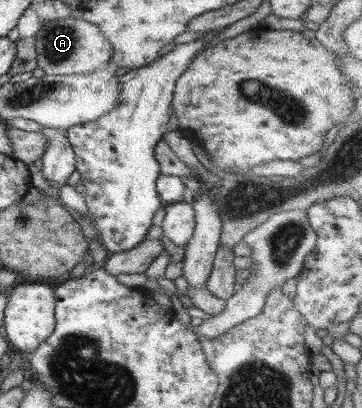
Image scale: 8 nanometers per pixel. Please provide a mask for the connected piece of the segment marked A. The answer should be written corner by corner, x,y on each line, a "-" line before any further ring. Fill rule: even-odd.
66,16
45,21
40,25
34,40
37,68
46,75
65,76
92,73
111,59
113,52
109,41
102,35
97,25
82,18

